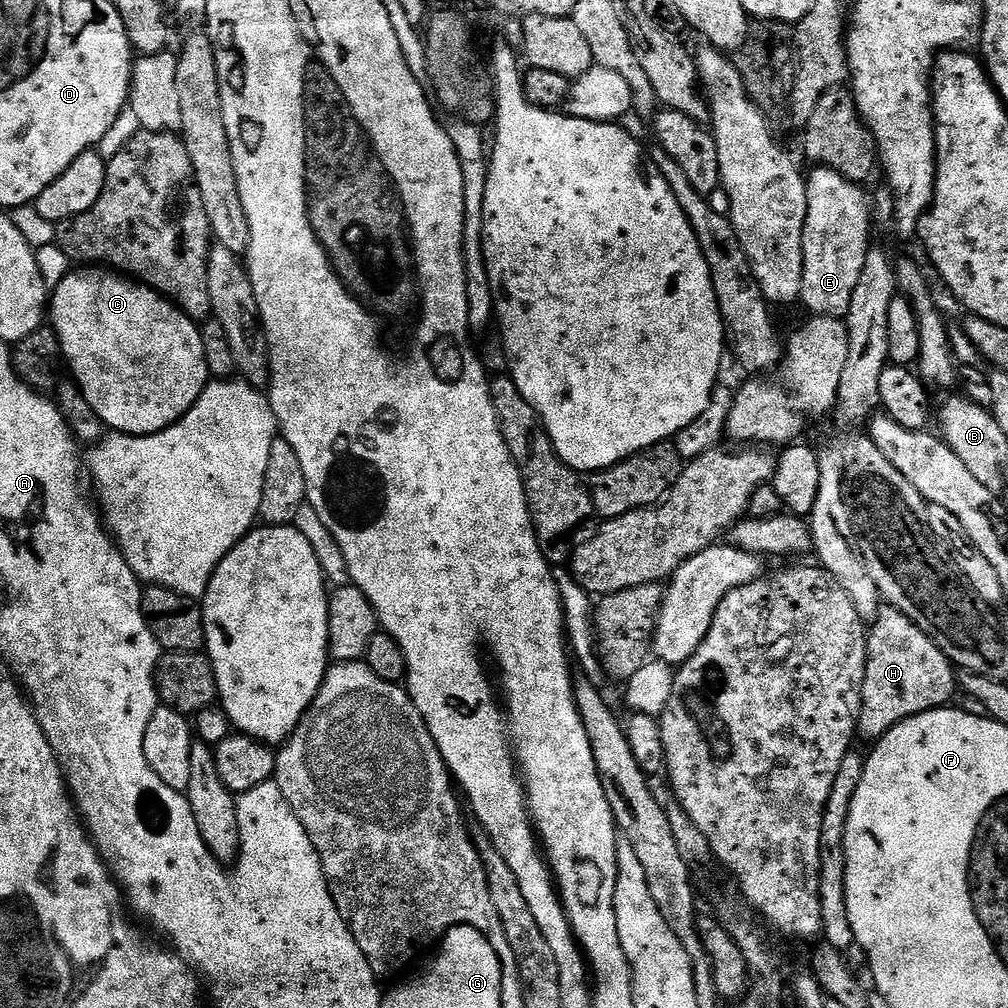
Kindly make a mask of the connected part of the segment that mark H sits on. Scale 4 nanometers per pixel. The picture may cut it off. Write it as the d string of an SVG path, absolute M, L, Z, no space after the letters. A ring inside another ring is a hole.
M881 607L867 638L866 678L862 686L860 721L856 727L861 741L880 741L898 722L923 712L943 709L948 696L958 692L958 672L943 647L896 608Z

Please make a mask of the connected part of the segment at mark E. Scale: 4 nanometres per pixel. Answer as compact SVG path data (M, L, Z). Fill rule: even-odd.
M813 167L807 173L808 209L804 223L804 273L800 300L809 308L809 313L818 316L847 317L850 300L854 298L854 286L862 278L862 266L866 266L866 254L870 247L868 231L874 225L874 216L870 211L870 196L863 192L855 180L848 180L832 168Z

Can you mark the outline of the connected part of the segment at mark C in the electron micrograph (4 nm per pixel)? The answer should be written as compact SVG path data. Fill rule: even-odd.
M96 266L91 270L80 270L84 272L69 271L68 275L62 278L62 282L51 293L50 296L50 324L56 330L56 337L60 339L60 350L66 364L72 367L71 379L83 392L90 406L97 412L105 429L112 432L123 432L125 436L149 436L155 432L161 432L177 424L190 409L198 402L198 398L203 394L205 388L210 383L210 373L206 354L204 353L204 337L197 321L191 320L180 308L176 307L167 296L160 295L154 288L137 282L127 275L115 270L105 270Z

